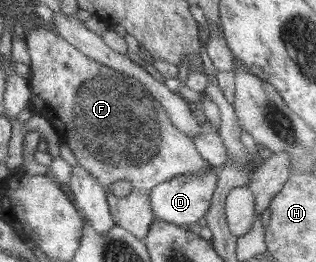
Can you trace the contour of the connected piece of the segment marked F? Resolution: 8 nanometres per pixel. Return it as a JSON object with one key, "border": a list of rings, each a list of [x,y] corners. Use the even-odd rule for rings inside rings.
{"border":[[[45,26],[37,31],[27,32],[24,39],[31,61],[29,104],[32,111],[51,122],[60,139],[72,150],[78,164],[104,186],[114,224],[143,240],[154,219],[149,204],[151,189],[173,177],[200,173],[213,169],[213,166],[199,154],[191,137],[173,126],[165,109],[142,82],[89,59],[78,48]],[[117,180],[133,183],[130,194],[120,198],[111,193],[109,185]]]}

